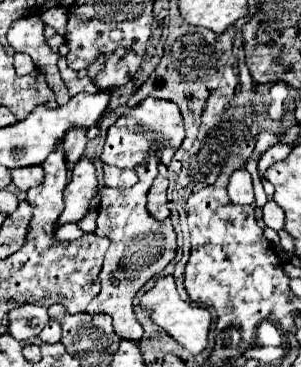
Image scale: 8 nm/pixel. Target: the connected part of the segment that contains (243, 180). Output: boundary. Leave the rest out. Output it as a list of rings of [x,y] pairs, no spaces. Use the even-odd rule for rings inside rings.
[[[245,167],[233,171],[229,185],[227,185],[227,193],[229,193],[229,199],[233,205],[253,205],[255,203],[251,175]]]

